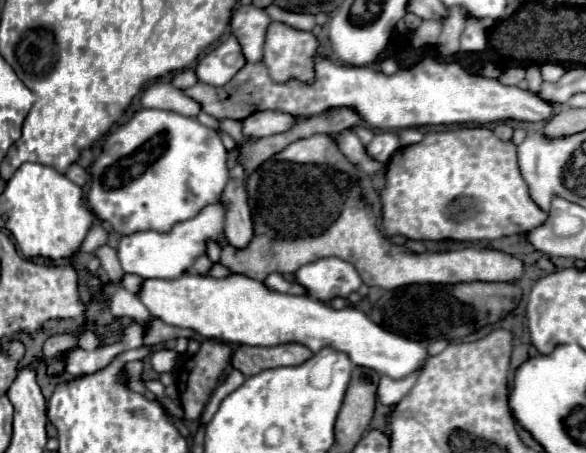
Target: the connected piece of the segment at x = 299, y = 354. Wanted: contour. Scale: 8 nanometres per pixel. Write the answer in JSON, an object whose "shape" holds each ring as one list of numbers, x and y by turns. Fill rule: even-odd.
{"shape":[[284,343,274,347,252,347,240,345,232,355,234,369,242,371,246,377,256,375,264,369,282,365,300,365,312,357,312,351,300,343]]}

